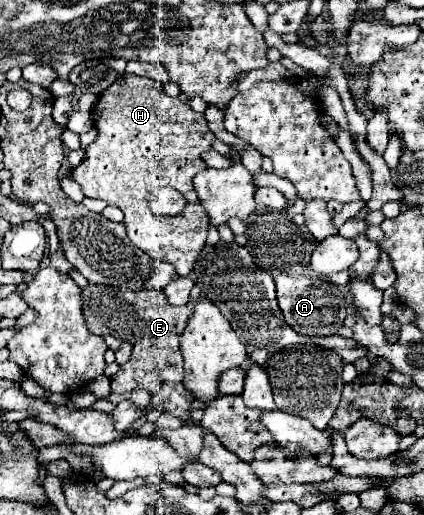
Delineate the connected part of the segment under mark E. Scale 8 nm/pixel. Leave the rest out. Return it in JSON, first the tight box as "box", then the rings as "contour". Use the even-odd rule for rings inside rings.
{"box":[82,286,192,422],"contour":[[[86,286],[82,290],[84,314],[92,334],[112,334],[124,338],[134,346],[130,360],[120,366],[120,370],[110,378],[112,392],[128,394],[136,388],[148,390],[154,398],[154,406],[160,410],[174,412],[182,422],[192,422],[192,394],[184,390],[182,376],[182,354],[180,354],[180,334],[192,316],[192,302],[184,308],[170,306],[164,290],[116,290],[110,286]]]}

